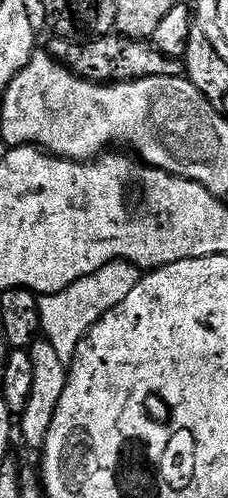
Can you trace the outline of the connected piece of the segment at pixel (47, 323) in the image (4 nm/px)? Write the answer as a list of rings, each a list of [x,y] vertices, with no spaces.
[[[113,262],[76,280],[76,284],[60,292],[45,295],[38,304],[38,321],[41,333],[44,338],[46,334],[54,349],[53,357],[58,360],[73,359],[84,336],[109,310],[116,308],[116,304],[120,304],[120,300],[124,300],[124,296],[128,296],[132,288],[136,288],[142,276],[143,271],[130,262]]]

